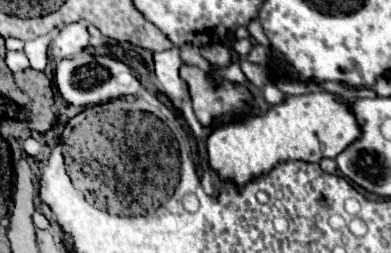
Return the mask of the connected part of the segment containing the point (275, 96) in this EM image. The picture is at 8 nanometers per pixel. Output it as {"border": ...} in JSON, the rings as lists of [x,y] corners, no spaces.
{"border":[[[267,84],[267,86],[263,86],[261,92],[263,92],[263,96],[265,96],[265,100],[267,100],[269,104],[279,104],[279,102],[283,100],[283,94],[279,92],[279,88],[277,88],[275,84]]]}

